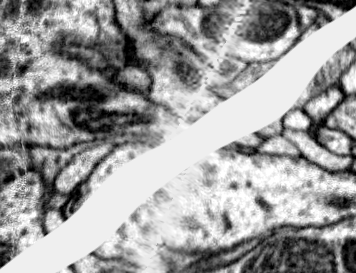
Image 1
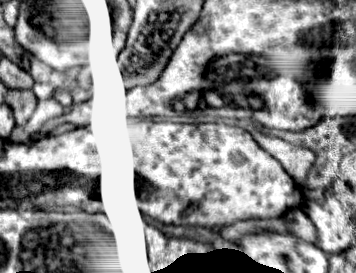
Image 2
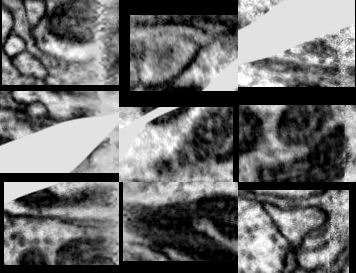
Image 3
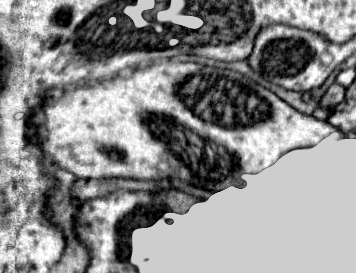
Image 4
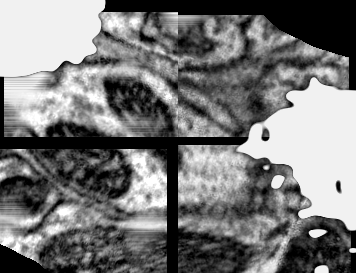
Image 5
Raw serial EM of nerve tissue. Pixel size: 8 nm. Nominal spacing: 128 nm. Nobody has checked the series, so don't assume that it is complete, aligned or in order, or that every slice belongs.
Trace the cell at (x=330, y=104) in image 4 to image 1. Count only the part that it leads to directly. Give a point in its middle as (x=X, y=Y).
(x=320, y=107)

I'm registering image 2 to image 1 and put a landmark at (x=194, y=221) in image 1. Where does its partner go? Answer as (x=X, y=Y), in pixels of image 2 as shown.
(x=190, y=186)

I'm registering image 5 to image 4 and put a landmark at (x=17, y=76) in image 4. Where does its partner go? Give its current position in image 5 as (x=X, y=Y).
(x=287, y=260)

